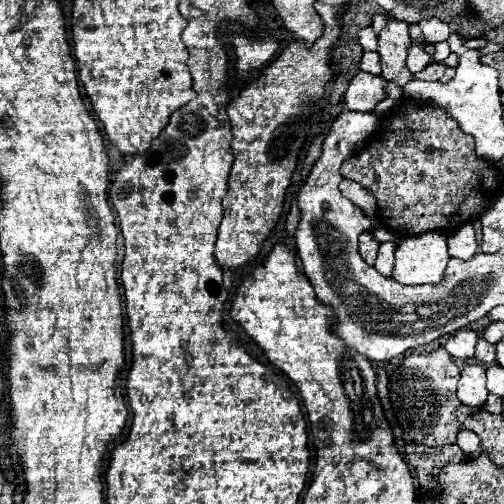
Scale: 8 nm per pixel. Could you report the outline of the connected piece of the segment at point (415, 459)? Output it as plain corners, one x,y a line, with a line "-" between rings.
420,444
406,446
406,462
412,470
416,470
418,482
426,490
434,488
440,468
464,460
468,460
468,456
458,446
442,446
442,448
428,448

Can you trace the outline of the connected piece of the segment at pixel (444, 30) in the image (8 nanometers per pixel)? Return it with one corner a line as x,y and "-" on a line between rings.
430,18
430,20
424,20
424,36
430,44
444,42
450,36
450,28
446,22
442,22
438,18

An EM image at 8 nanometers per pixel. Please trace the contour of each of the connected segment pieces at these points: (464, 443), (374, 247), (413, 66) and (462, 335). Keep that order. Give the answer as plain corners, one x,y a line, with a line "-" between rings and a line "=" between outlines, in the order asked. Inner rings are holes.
462,430
458,432
458,446
470,456
470,458
478,458
482,454
482,446
478,436
474,436
474,432
470,430
=
364,232
362,236
360,236
360,256
368,262
368,264
374,264
374,260
376,260
376,254
378,254
378,246
380,246
380,242
368,232
=
418,44
418,46
410,46
406,64
408,64
408,70
410,70
412,74
416,74
416,72
424,70
424,68
426,68
430,62
432,62
432,58
426,54
424,46
420,46
420,44
=
462,328
462,330
458,330
454,336
448,338
446,350
448,350
452,356
456,356
456,358
470,360
470,358
474,358
476,342
478,342
478,334
476,334
474,330

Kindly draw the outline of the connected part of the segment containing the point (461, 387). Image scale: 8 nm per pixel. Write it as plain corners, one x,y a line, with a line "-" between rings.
480,364
464,366
460,382
458,382
458,398
462,404
478,408
486,402
488,390
486,390
486,368

